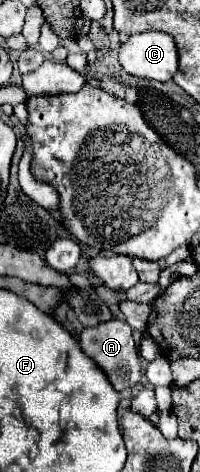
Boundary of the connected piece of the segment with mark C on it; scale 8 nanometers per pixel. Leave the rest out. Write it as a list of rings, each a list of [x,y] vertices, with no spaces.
[[[161,31],[131,35],[119,49],[121,67],[135,77],[171,81],[177,73],[177,49],[171,35]]]

